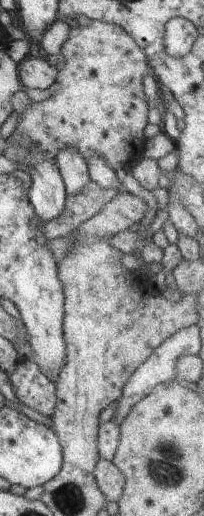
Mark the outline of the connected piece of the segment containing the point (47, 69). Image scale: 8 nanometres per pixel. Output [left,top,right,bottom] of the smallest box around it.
[17,51,57,89]

